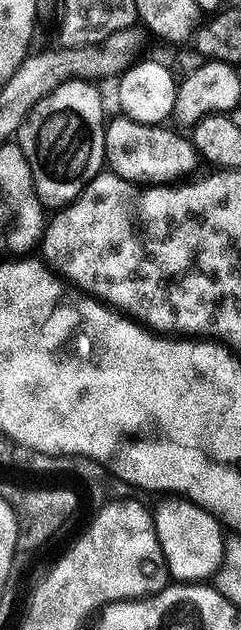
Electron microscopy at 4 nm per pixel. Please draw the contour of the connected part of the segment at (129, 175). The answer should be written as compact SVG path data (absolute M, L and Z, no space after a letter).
M124 116L110 117L105 124L105 166L123 180L146 186L173 184L192 175L199 163L198 152L188 137L180 138L169 128L165 124L152 126Z

